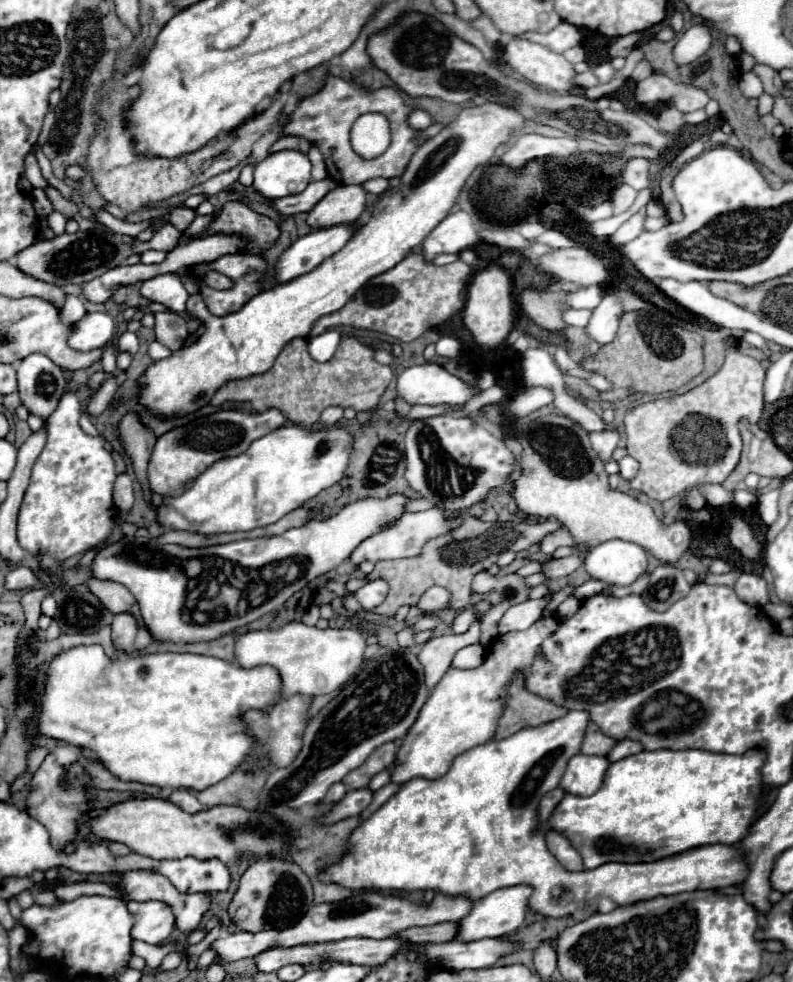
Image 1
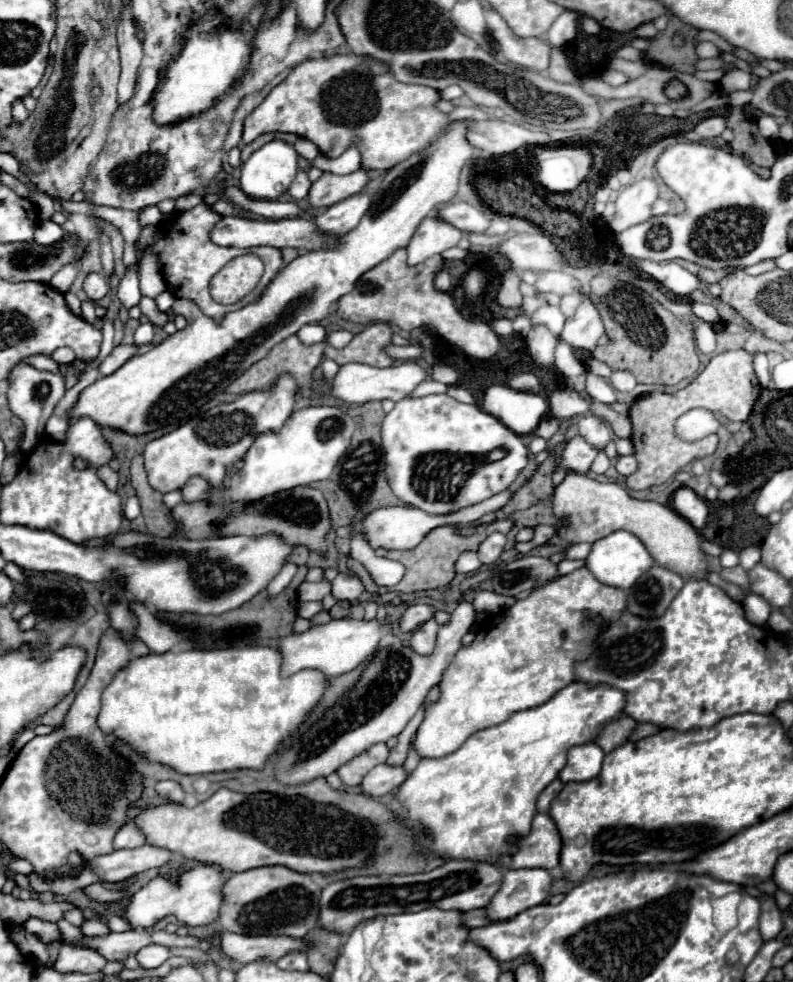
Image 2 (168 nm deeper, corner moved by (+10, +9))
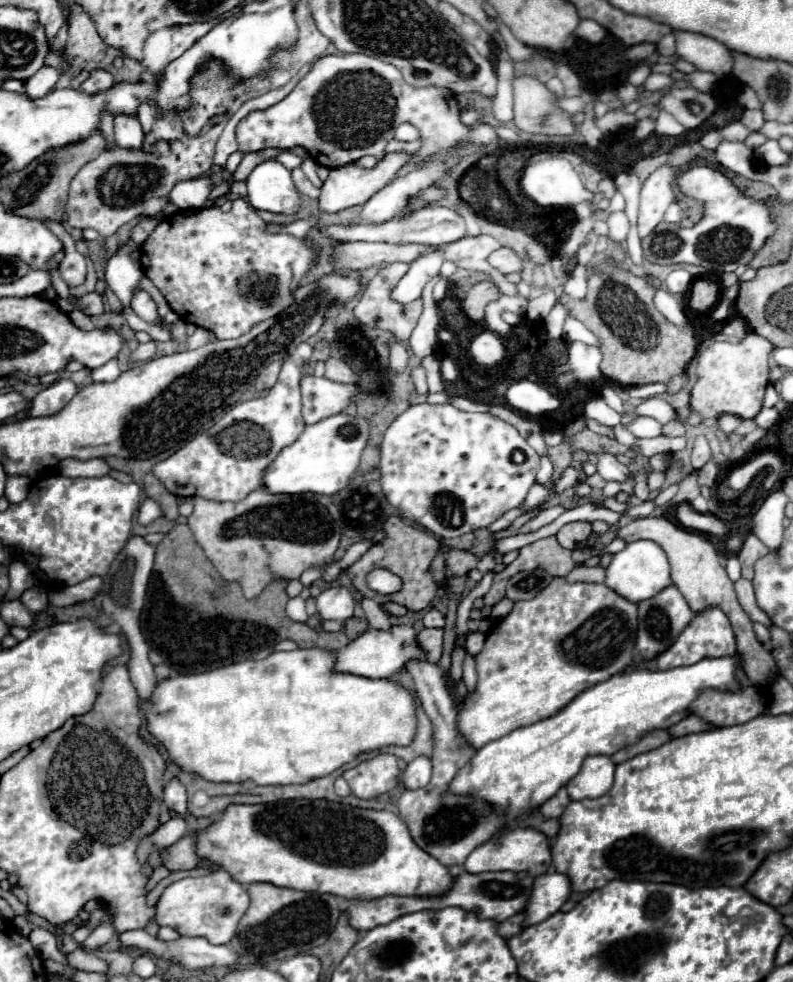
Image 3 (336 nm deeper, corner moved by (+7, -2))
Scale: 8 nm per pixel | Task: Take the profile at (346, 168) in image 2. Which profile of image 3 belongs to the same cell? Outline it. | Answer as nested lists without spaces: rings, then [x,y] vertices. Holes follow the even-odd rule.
[[[281,151],[277,157],[273,157],[275,161],[279,161],[281,165],[285,165],[287,169],[293,169],[293,167],[299,167],[301,165],[301,157],[297,157],[295,153],[291,153],[291,151]]]

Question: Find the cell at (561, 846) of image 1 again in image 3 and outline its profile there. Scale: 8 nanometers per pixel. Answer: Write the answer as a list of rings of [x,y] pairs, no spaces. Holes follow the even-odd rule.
[[[511,829],[501,835],[497,841],[487,841],[479,845],[465,861],[467,873],[485,873],[485,871],[529,871],[531,875],[539,877],[547,873],[551,867],[551,849],[549,839],[533,829]]]

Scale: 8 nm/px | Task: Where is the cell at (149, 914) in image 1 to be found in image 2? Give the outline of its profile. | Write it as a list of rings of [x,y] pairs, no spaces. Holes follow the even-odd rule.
[[[198,864],[196,868],[190,868],[182,872],[176,880],[164,878],[162,874],[154,878],[148,886],[138,890],[126,904],[122,918],[134,928],[152,928],[156,922],[160,922],[168,914],[176,914],[176,918],[186,926],[204,926],[218,918],[218,910],[222,906],[222,884],[226,876],[216,866]]]

